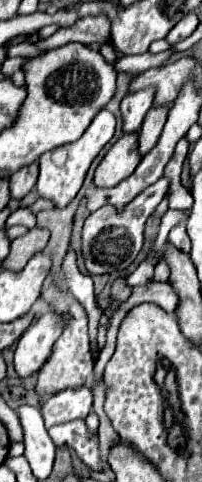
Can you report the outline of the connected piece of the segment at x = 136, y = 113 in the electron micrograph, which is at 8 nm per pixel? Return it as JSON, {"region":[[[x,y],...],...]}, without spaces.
{"region":[[[151,89],[131,93],[121,101],[121,117],[123,117],[123,133],[125,135],[131,135],[141,129],[141,123],[143,123],[147,111],[151,109],[151,103],[153,103]]]}

